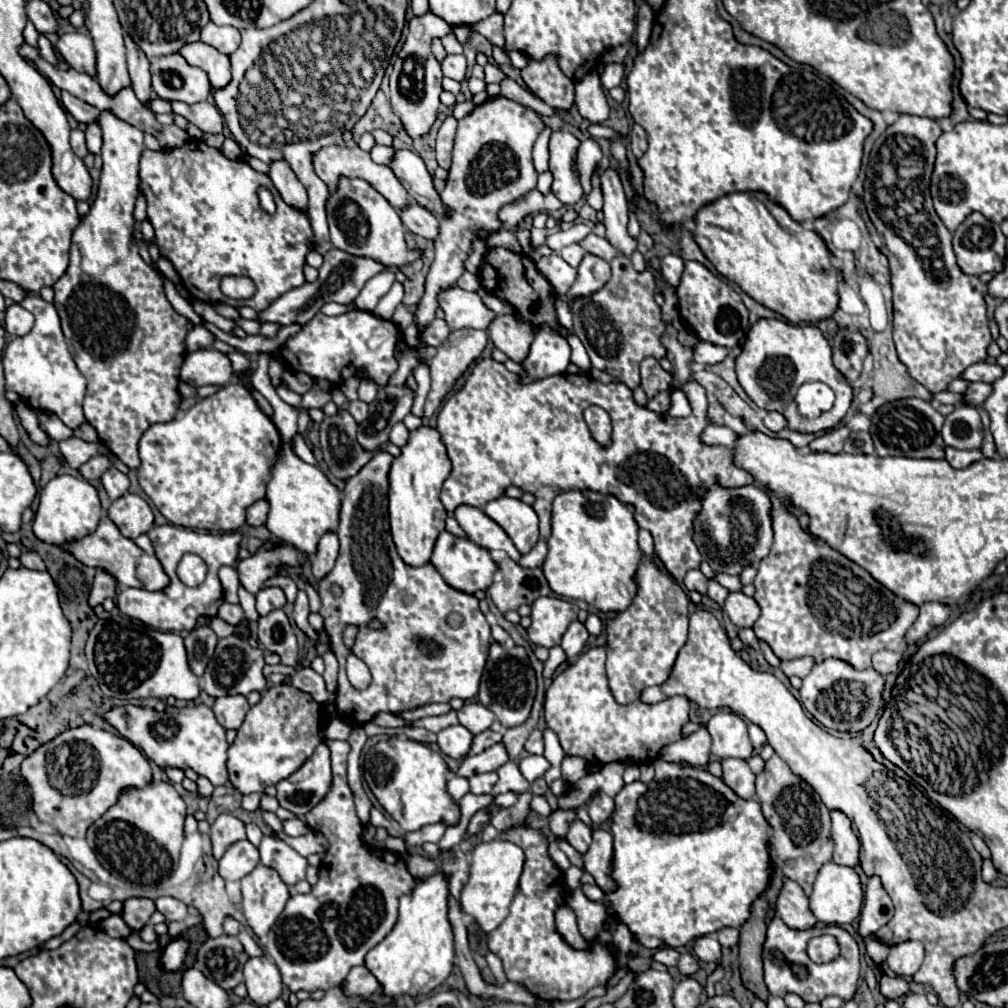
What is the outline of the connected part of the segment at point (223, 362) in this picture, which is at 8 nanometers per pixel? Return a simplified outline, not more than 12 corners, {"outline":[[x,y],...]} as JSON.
{"outline":[[215,349],[185,355],[181,381],[225,385],[231,361]]}

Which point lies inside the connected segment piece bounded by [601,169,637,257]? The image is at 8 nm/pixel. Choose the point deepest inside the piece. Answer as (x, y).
(616, 211)

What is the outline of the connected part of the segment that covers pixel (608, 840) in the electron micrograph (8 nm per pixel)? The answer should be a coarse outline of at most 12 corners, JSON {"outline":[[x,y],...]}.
{"outline":[[593,827],[593,841],[581,855],[595,883],[609,887],[613,837]]}

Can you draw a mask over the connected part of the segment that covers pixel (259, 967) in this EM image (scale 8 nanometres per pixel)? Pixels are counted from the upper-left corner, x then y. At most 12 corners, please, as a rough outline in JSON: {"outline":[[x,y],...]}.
{"outline":[[269,957],[245,963],[247,991],[263,1007],[281,995],[281,973]]}

